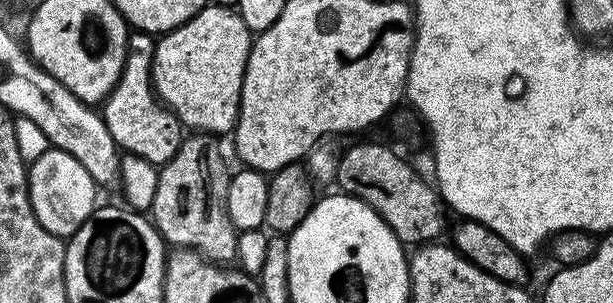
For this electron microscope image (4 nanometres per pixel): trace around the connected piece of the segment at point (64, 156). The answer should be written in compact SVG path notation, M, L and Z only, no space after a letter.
M48 149L41 153L41 157L30 160L27 168L27 192L33 205L33 213L37 221L49 233L60 237L70 237L81 229L86 219L95 213L97 200L95 200L97 184L93 177L77 161L77 157L69 157L69 153Z

